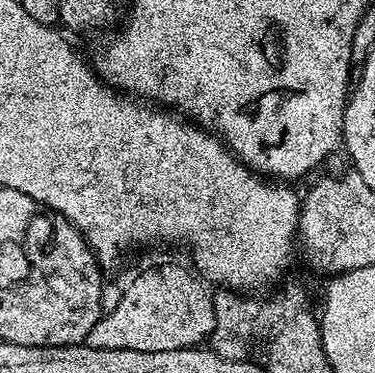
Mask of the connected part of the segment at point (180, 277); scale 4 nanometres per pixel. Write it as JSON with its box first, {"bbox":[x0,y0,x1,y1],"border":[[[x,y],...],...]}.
{"bbox":[85,264,215,352],"border":[[[160,264],[140,273],[126,288],[114,310],[105,313],[85,345],[97,350],[162,352],[193,349],[215,330],[213,293],[189,267]]]}

